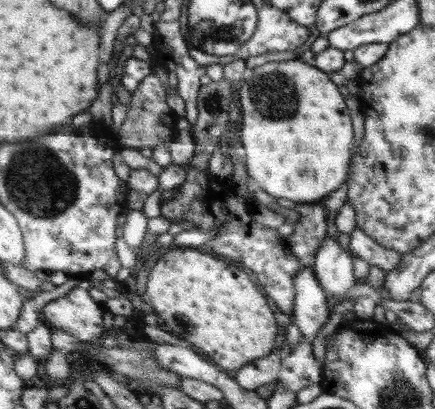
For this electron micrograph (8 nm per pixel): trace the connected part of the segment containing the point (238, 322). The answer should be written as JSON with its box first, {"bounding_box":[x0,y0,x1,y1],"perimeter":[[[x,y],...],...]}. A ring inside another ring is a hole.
{"bounding_box":[145,247,278,372],"perimeter":[[[179,247],[157,261],[149,273],[145,295],[172,335],[198,347],[199,353],[226,372],[238,371],[272,353],[278,331],[274,313],[242,269],[202,253],[202,248]]]}

